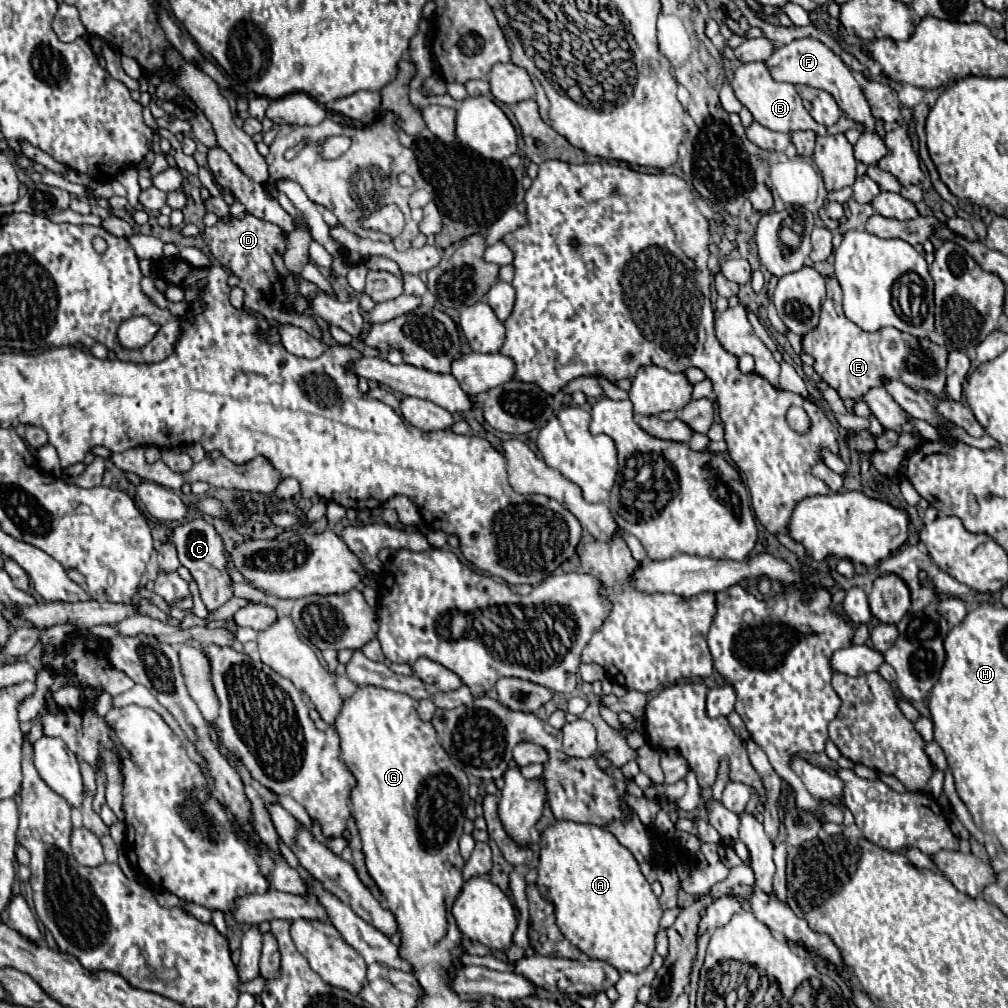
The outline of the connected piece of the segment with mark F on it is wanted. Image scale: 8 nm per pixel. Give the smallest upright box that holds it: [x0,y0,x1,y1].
[765,39,887,139]

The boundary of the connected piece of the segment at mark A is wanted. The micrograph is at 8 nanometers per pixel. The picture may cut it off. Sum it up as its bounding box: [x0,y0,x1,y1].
[537,821,663,973]

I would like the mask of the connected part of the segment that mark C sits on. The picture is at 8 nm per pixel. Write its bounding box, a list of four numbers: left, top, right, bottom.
[173,519,233,611]

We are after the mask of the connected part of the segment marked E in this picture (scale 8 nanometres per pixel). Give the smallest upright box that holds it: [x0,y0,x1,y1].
[803,277,945,399]

